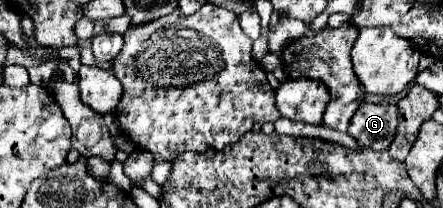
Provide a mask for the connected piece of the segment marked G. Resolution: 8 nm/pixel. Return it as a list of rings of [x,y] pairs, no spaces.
[[[363,102],[353,120],[349,122],[349,134],[363,146],[385,150],[397,128],[397,106],[395,104],[367,104]]]

